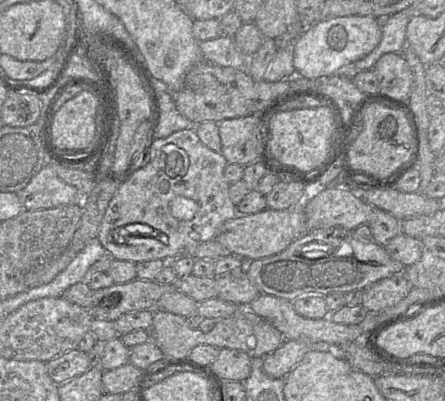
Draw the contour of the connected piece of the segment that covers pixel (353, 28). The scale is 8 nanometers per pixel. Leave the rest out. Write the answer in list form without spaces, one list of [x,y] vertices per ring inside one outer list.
[[[339,16],[314,24],[295,41],[293,64],[296,74],[306,78],[331,76],[372,52],[381,38],[382,21],[373,16]]]

